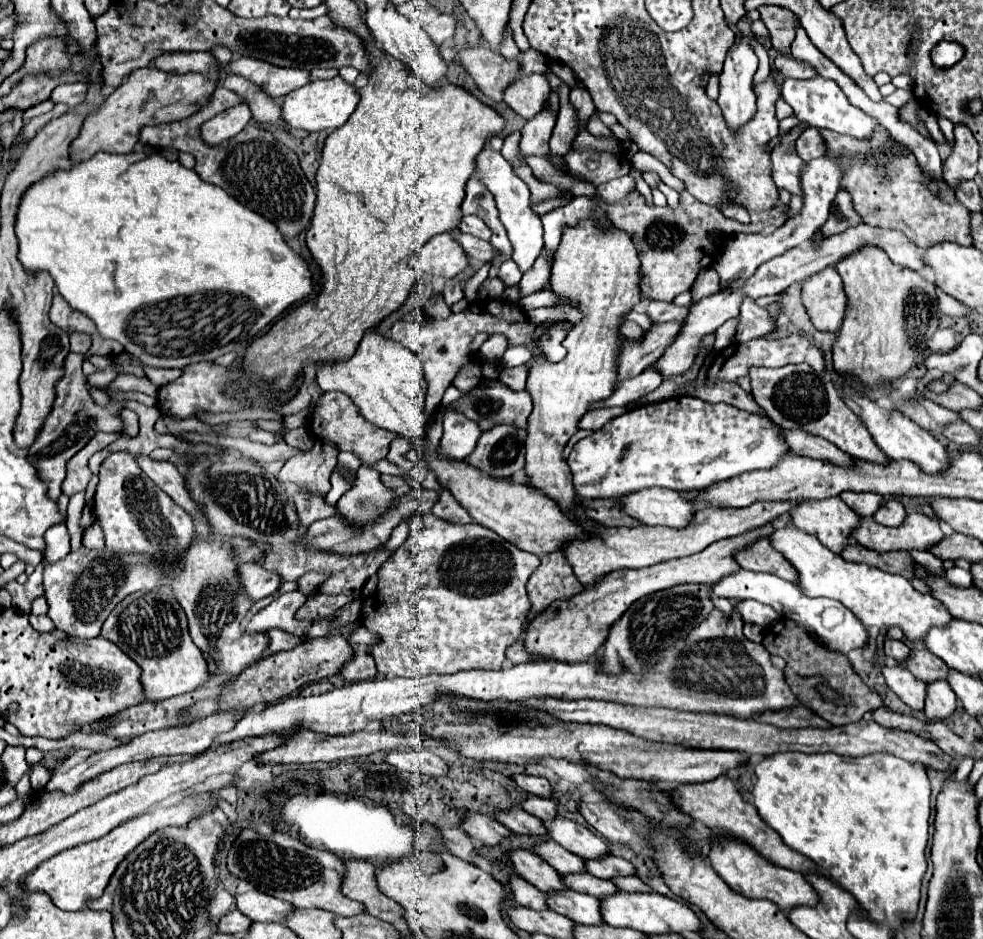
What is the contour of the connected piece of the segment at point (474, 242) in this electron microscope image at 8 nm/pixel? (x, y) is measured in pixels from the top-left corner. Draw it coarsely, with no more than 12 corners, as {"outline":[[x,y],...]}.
{"outline":[[457,228],[449,234],[463,246],[470,265],[481,268],[495,256],[491,244]]}

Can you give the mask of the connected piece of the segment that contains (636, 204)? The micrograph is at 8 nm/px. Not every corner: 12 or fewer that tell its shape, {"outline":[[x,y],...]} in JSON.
{"outline":[[633,190],[601,210],[635,242],[641,296],[673,302],[727,236],[781,226],[725,218],[681,192],[677,210]]}

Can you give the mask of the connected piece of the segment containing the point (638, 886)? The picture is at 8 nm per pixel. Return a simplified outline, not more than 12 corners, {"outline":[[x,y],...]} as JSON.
{"outline":[[639,876],[613,880],[625,892],[653,892]]}

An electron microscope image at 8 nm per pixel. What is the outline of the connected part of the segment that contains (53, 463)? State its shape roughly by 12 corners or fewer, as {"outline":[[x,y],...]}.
{"outline":[[67,354],[53,408],[27,448],[47,494],[61,496],[65,464],[97,432],[121,430],[123,400],[155,406],[143,392],[97,406]]}

